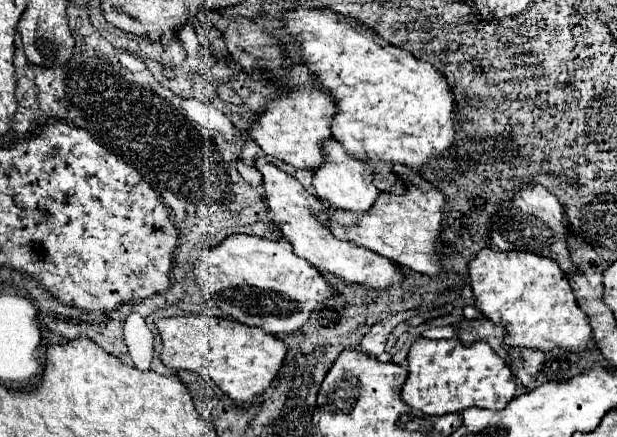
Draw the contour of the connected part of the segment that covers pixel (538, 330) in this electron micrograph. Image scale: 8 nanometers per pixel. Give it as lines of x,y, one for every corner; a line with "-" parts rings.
483,248
469,262
469,280
475,308
495,324
505,328
505,344
519,348
573,348
581,352
591,340
587,314
577,306
569,280
563,270
531,252
501,252

